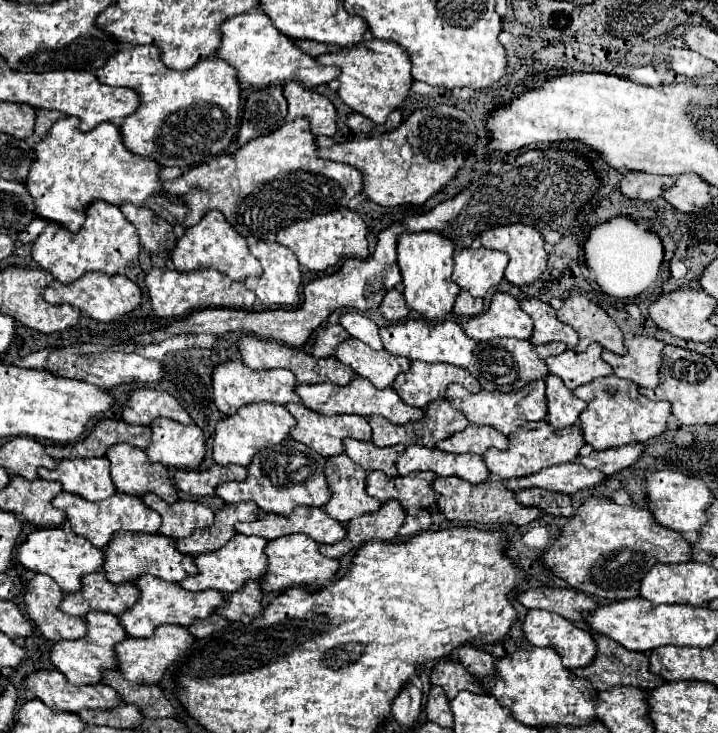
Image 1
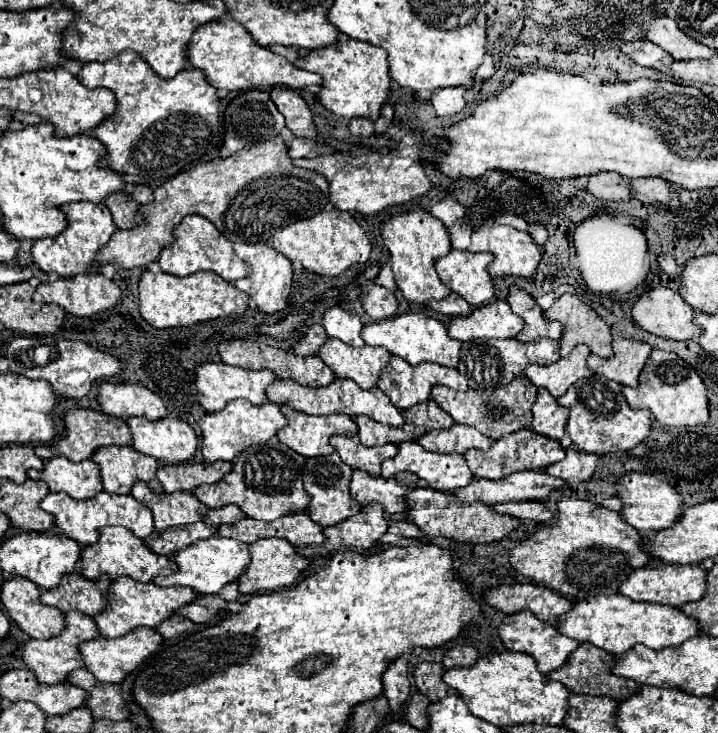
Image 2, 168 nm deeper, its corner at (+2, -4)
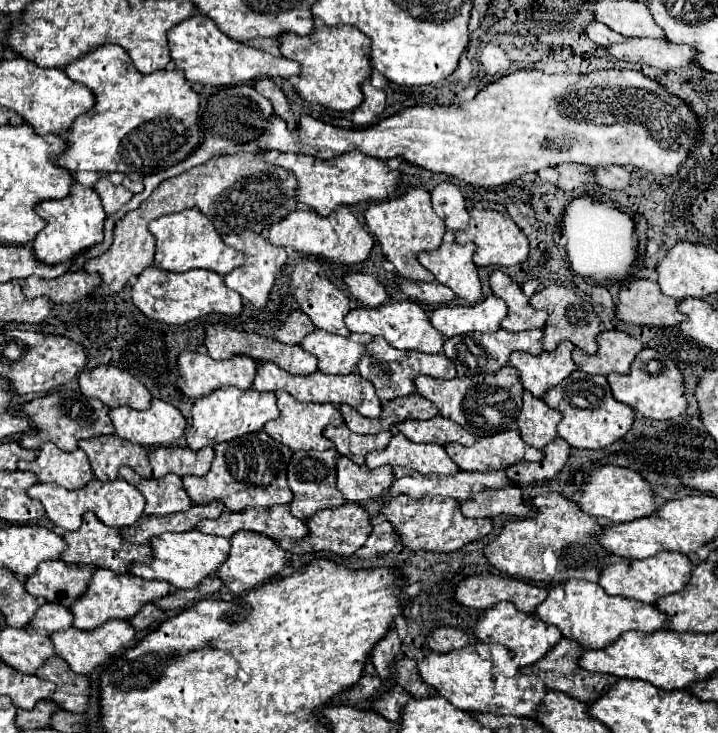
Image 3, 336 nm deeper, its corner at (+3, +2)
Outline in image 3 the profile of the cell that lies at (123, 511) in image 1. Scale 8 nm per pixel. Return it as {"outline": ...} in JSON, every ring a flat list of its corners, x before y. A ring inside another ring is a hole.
{"outline":[[121,478,115,482,105,482,105,484,99,480,91,480,85,488,79,488,79,490,67,490,57,484,39,482,39,484,31,486,31,490,27,494,29,494,29,498,35,498,45,506,45,512,55,522,55,526,61,526,71,532,81,526,83,514,87,510,95,512,103,524,113,526,113,528,125,528,125,526,135,524,143,516,143,510,145,510,143,494,139,494,139,490,135,490,135,486,129,486]]}

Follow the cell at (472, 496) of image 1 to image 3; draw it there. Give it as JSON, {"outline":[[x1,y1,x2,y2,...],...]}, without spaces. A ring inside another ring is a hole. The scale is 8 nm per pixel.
{"outline":[[395,496,391,498,383,510,387,520,397,528,399,538,405,546,413,550,433,550,433,552,453,552,461,546,481,540,487,534,493,532,493,520,487,518,465,518,461,514,461,504,453,498,407,498,407,496]]}

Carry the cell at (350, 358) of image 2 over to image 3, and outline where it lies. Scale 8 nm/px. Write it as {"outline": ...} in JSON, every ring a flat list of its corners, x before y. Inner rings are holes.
{"outline":[[315,330,307,334,301,346,317,356,319,370,323,374,351,374,357,372,359,358,367,352,367,344,373,342,369,334,349,334,347,338]]}

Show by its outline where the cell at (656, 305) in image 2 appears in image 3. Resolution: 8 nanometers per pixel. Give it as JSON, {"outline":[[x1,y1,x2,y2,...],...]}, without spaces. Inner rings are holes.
{"outline":[[631,280,631,282,623,282,615,312,617,312,617,318,619,320,623,320,627,324,639,324,639,326,677,326,683,320,683,314,679,314,679,310,677,310,677,300,667,298,659,290,659,284,653,282,653,280]]}

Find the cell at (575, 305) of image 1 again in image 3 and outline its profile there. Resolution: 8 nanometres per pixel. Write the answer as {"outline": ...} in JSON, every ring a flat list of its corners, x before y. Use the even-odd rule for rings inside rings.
{"outline":[[549,286,549,288,545,288,545,290,531,296,531,306,549,312,547,326,543,328,543,332,545,332,543,348,545,350,555,350,561,340,571,340,577,348,581,348,581,350,585,350,589,354,597,352,595,338,601,332,601,322,599,322,599,318,595,314,593,306,587,300,583,300,581,296,577,296,573,290,569,290,565,286]]}

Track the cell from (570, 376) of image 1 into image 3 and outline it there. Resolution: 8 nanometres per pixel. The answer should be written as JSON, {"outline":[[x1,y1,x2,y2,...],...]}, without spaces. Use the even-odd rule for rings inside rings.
{"outline":[[563,340,557,350,543,352,539,356,533,356,527,352,513,352,509,362,513,368,521,372,521,382,525,390,541,398,547,390,555,388,573,370,577,370,571,358,573,350,575,350,575,344]]}

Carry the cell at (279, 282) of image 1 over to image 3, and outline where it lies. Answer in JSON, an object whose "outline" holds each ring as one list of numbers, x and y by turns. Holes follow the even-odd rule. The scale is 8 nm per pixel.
{"outline":[[243,232,243,234,229,234,223,238,225,244,229,244,235,250,241,250,245,254,245,262,235,268,233,272,229,272,227,276,223,276,227,288,237,290,243,298,247,298,253,306,257,308,265,308,271,296,271,290,275,286,275,278,281,272,281,268,285,266,287,260,287,252,283,246,273,246,271,242,267,242,261,234,255,232]]}

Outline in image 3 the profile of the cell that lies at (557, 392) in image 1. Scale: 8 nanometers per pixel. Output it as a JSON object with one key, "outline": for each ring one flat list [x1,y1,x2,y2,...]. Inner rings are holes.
{"outline":[[523,392,523,408,517,418,519,432,529,446,543,448,551,438,557,438,557,422,563,416,549,408,543,398,535,398,531,392]]}

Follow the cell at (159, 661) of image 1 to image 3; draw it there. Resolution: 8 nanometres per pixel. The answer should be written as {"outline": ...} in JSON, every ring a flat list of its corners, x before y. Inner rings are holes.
{"outline":[[109,620,105,626,99,626,95,630,61,630,57,634,51,634,51,640,55,644,57,656,69,662,71,670,77,674,91,674,97,666,107,664,109,660,117,658,123,650,127,650,135,640,135,628,127,620]]}

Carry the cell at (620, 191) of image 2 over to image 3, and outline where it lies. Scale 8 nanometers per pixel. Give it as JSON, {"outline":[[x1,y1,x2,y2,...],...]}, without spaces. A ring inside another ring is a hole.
{"outline":[[561,164,557,166,557,172,561,174,557,186,563,190,575,190,579,186,595,184,595,172,585,164]]}

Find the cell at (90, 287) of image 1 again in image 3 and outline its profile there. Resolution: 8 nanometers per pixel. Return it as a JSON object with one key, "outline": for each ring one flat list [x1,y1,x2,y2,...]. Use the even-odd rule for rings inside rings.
{"outline":[[85,270,67,272,53,280,31,276,23,280,23,294,27,298,49,296,55,304,71,304,71,302,85,300,99,284,101,284,101,276,89,274]]}

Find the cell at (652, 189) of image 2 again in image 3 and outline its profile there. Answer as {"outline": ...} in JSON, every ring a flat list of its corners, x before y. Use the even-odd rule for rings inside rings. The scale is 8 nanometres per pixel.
{"outline":[[609,166,609,168,595,168,595,178,599,180,599,186,605,186,609,190,627,190,631,184,631,170,625,166]]}

